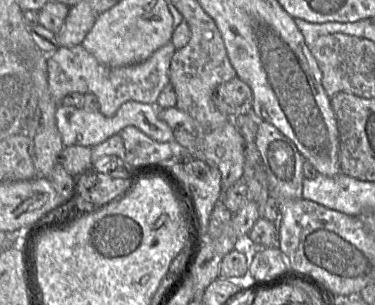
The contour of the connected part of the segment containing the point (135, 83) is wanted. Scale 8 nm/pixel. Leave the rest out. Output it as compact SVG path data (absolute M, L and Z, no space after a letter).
M168 42L145 61L123 67L109 67L97 61L81 44L58 47L47 56L48 85L54 100L60 101L69 93L94 94L99 101L99 111L112 117L123 103L135 101L156 104L159 94L170 83L169 68L175 49Z

